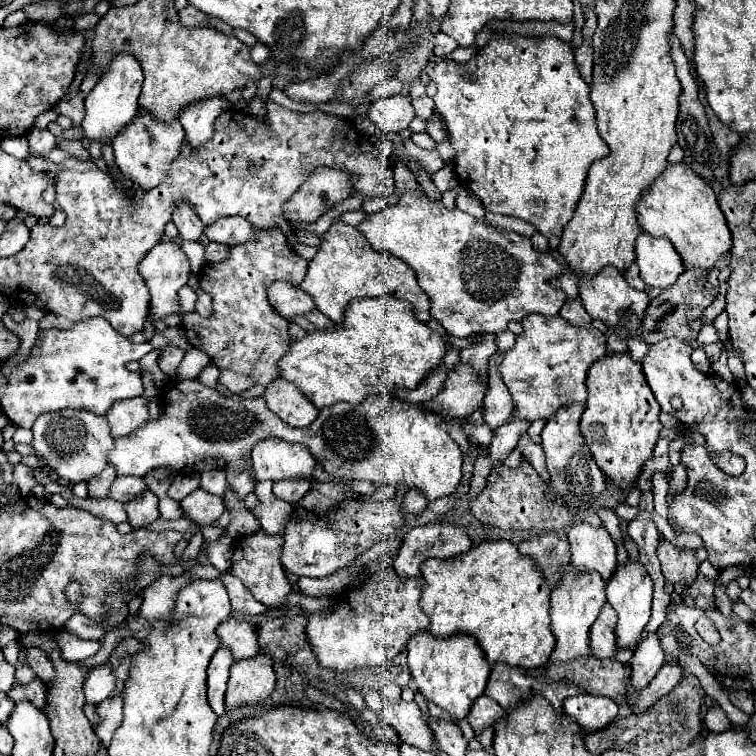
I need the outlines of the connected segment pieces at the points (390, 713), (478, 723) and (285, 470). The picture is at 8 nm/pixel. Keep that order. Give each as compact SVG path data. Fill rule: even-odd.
M400 701L398 705L386 703L382 711L382 719L396 729L396 733L404 743L428 753L436 751L436 741L428 727L428 721L424 721L422 711L414 701L410 703Z
M482 695L472 705L472 709L470 709L466 719L472 725L472 729L476 731L476 739L480 739L484 749L492 749L494 723L502 721L504 717L506 717L506 711L498 703L494 703L494 699L490 699L488 695Z
M264 439L252 449L252 471L258 481L312 479L316 459L300 443Z

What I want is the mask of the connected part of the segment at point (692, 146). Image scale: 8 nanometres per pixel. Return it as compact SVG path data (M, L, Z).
M670 33L668 35L668 41L670 41L670 55L672 55L672 61L676 65L676 75L682 83L682 95L680 95L680 113L678 113L678 121L676 121L676 133L678 133L678 145L684 149L684 163L696 171L704 181L712 181L712 173L714 169L718 167L718 161L720 161L720 153L712 141L712 133L710 133L710 127L708 127L708 119L706 119L706 111L704 111L704 105L700 103L700 97L698 97L698 83L694 81L692 77L692 67L690 67L690 61L684 53L684 47L680 43L680 39Z

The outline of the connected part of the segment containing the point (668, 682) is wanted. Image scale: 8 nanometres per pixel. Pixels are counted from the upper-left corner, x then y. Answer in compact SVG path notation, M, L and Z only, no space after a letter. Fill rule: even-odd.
M664 663L662 669L656 673L656 677L646 687L646 691L642 693L642 697L638 701L638 707L646 707L646 705L650 707L652 703L656 703L662 695L670 693L682 681L682 677L684 677L684 673L682 673L680 665Z

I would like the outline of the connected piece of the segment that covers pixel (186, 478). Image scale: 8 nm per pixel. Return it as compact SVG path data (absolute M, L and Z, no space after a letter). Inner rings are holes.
M179 473L171 483L167 494L170 498L180 502L199 487L200 476L198 473Z

